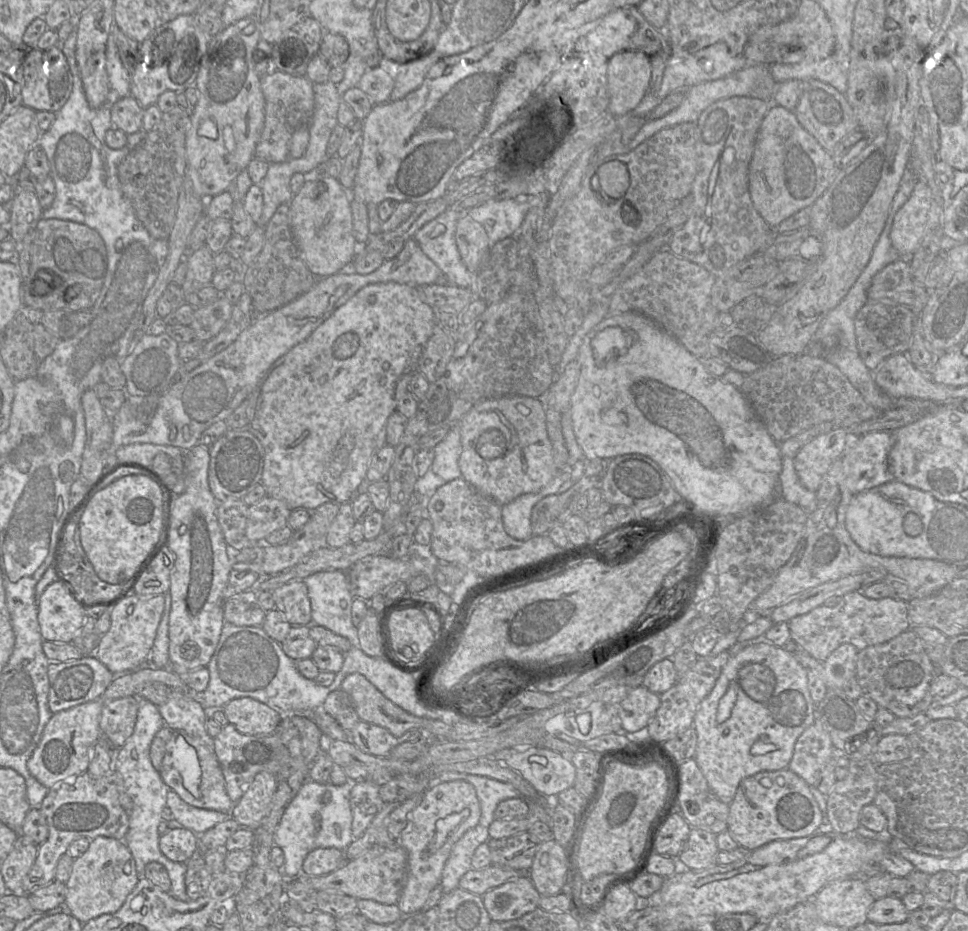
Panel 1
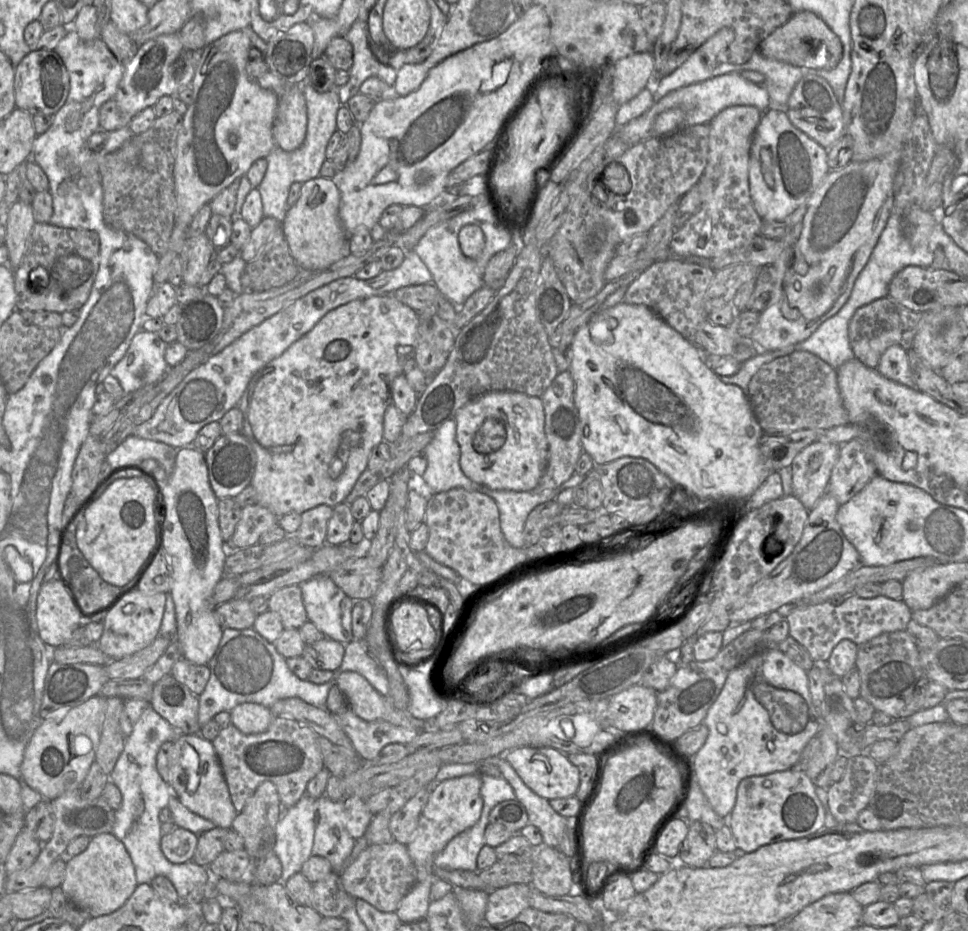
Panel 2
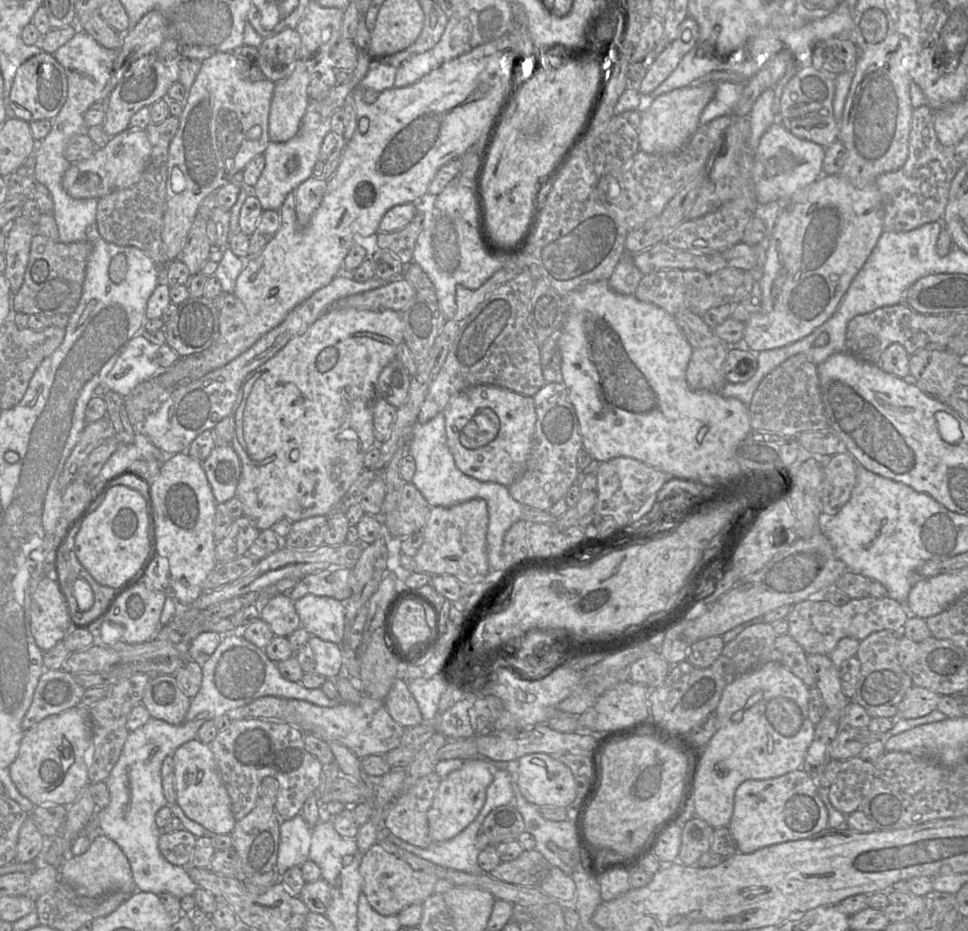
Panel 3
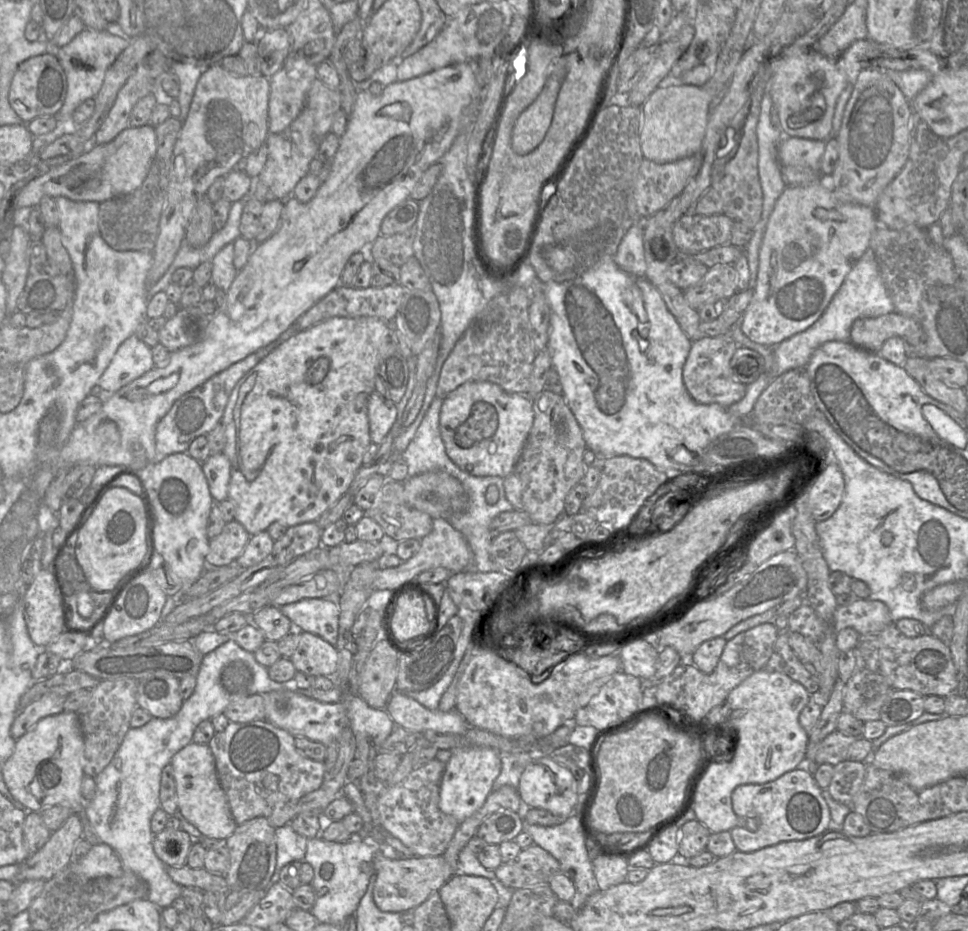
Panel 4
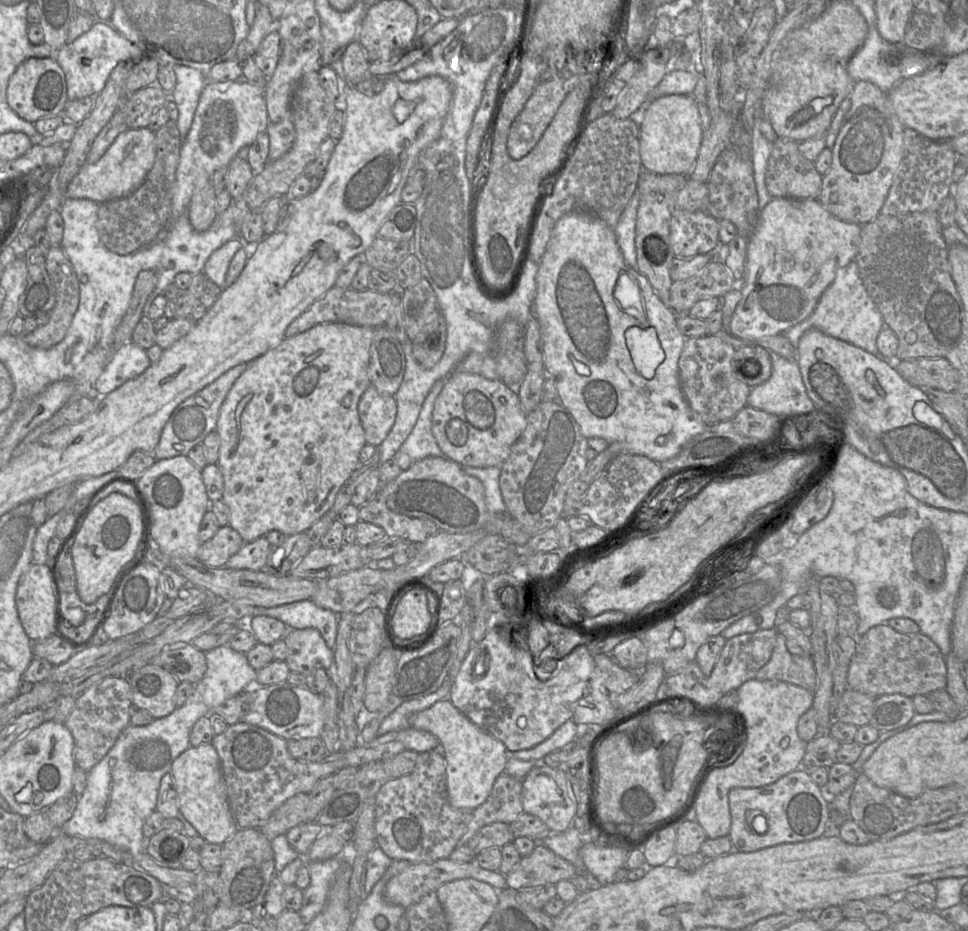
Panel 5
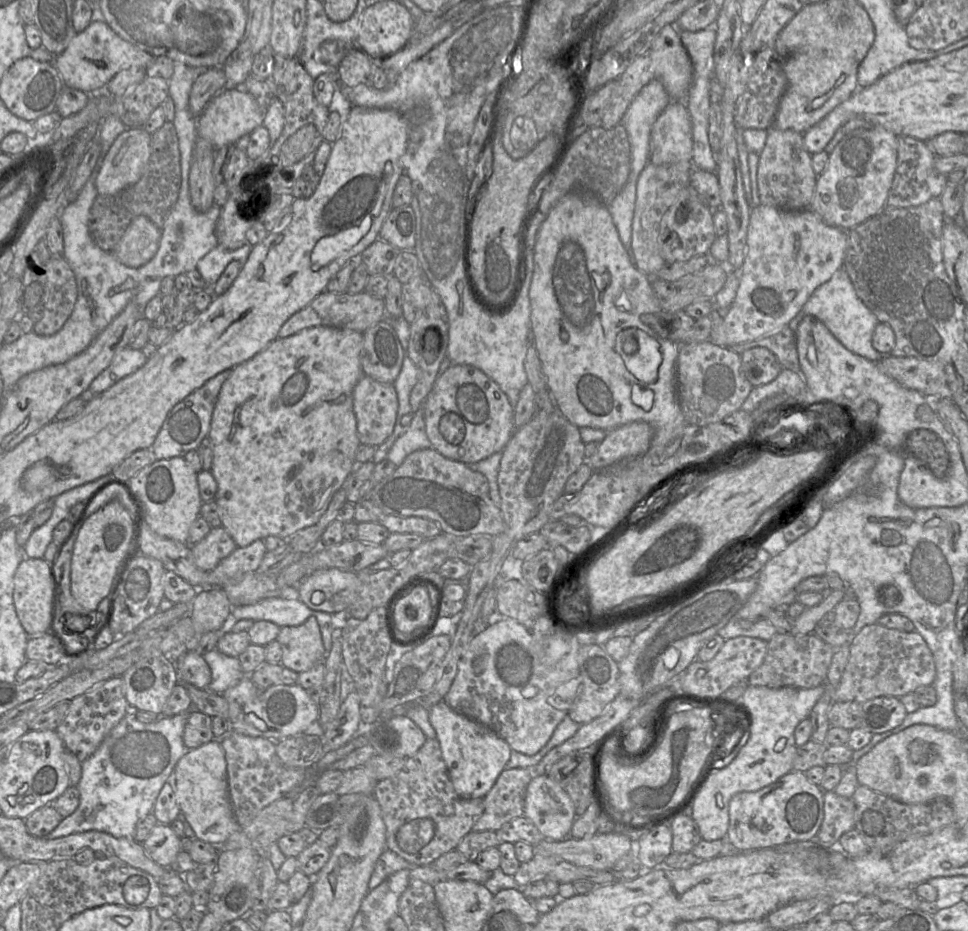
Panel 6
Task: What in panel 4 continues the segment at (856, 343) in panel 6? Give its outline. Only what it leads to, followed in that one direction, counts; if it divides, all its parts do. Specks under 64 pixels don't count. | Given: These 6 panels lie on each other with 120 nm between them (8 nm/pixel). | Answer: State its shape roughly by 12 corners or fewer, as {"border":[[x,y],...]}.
{"border":[[868,247],[821,317],[775,346],[771,371],[729,413],[750,423],[776,377],[804,369],[827,342],[849,341],[855,320],[895,308]]}

